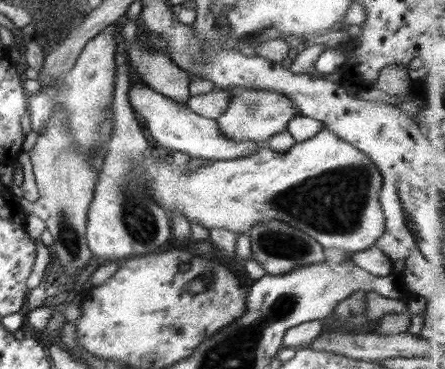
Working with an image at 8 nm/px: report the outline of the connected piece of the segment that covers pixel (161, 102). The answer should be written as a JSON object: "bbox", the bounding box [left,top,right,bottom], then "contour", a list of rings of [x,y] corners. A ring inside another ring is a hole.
{"bbox":[128,82,263,161],"contour":[[[143,82],[130,84],[128,99],[135,112],[143,118],[149,134],[157,141],[157,144],[165,146],[169,150],[187,153],[190,157],[199,157],[207,161],[233,160],[255,154],[263,144],[255,141],[233,141],[219,129],[216,120],[204,118],[192,112],[188,106],[176,100],[167,98]]]}

